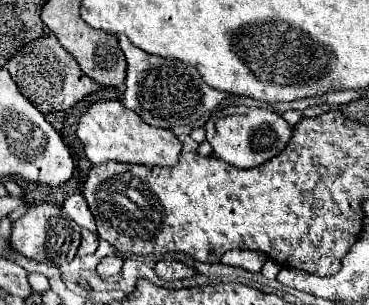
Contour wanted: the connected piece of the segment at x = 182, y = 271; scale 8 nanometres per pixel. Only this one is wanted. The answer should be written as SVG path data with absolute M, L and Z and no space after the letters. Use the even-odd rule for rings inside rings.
M161 259L157 265L155 265L155 271L161 279L165 281L175 281L175 279L185 279L185 277L193 277L195 275L195 269L181 263L181 261L175 261L175 259Z

